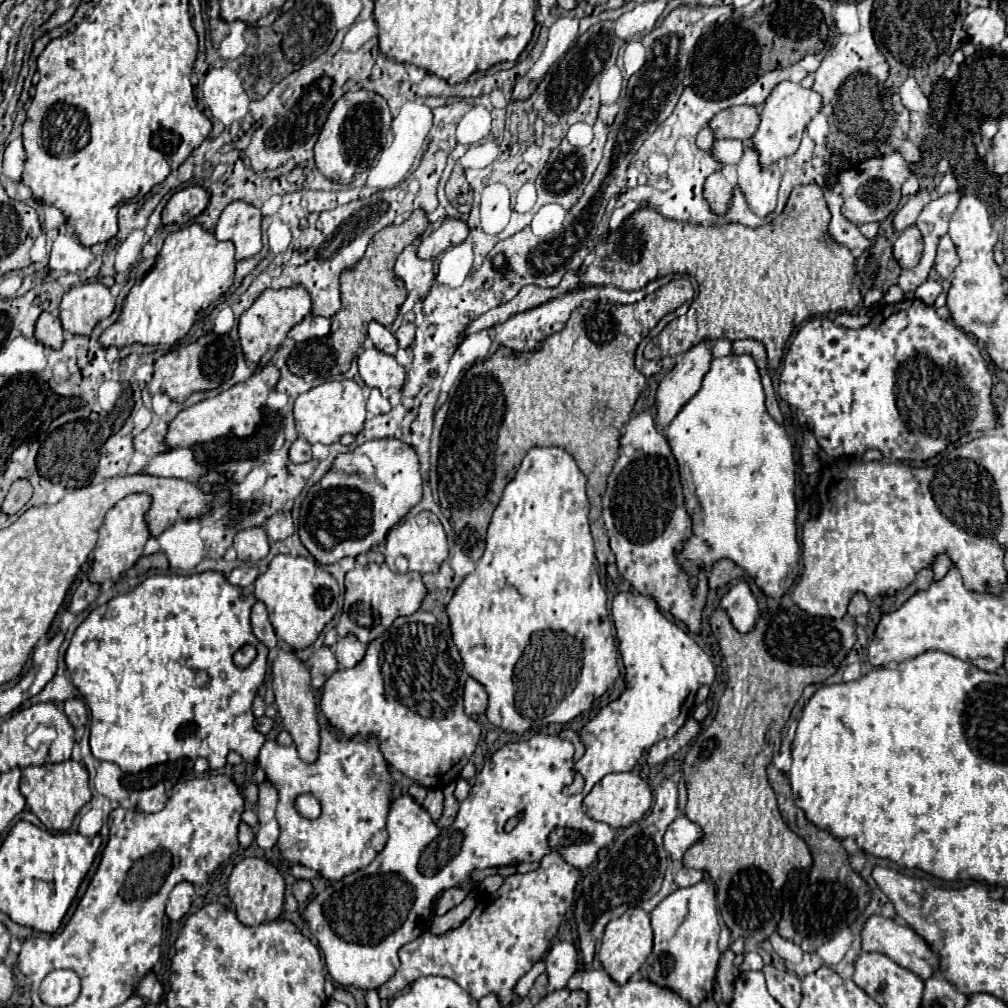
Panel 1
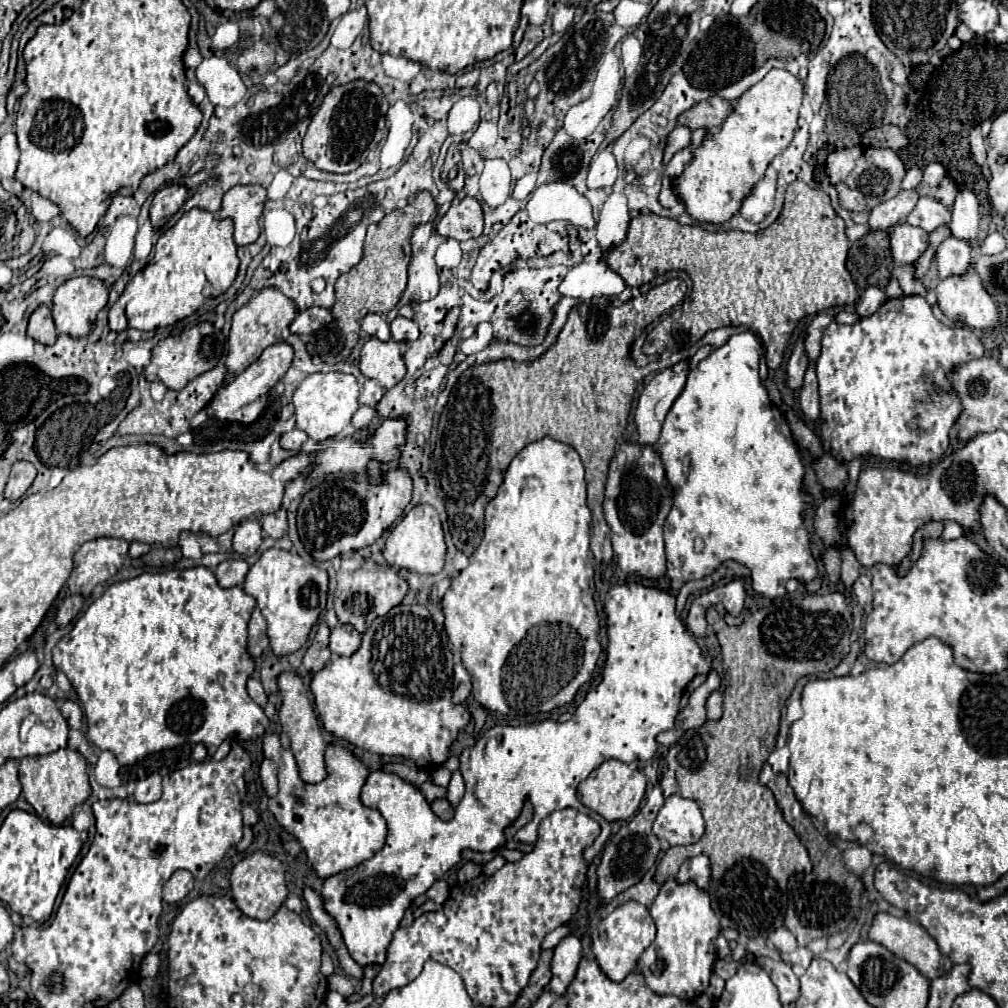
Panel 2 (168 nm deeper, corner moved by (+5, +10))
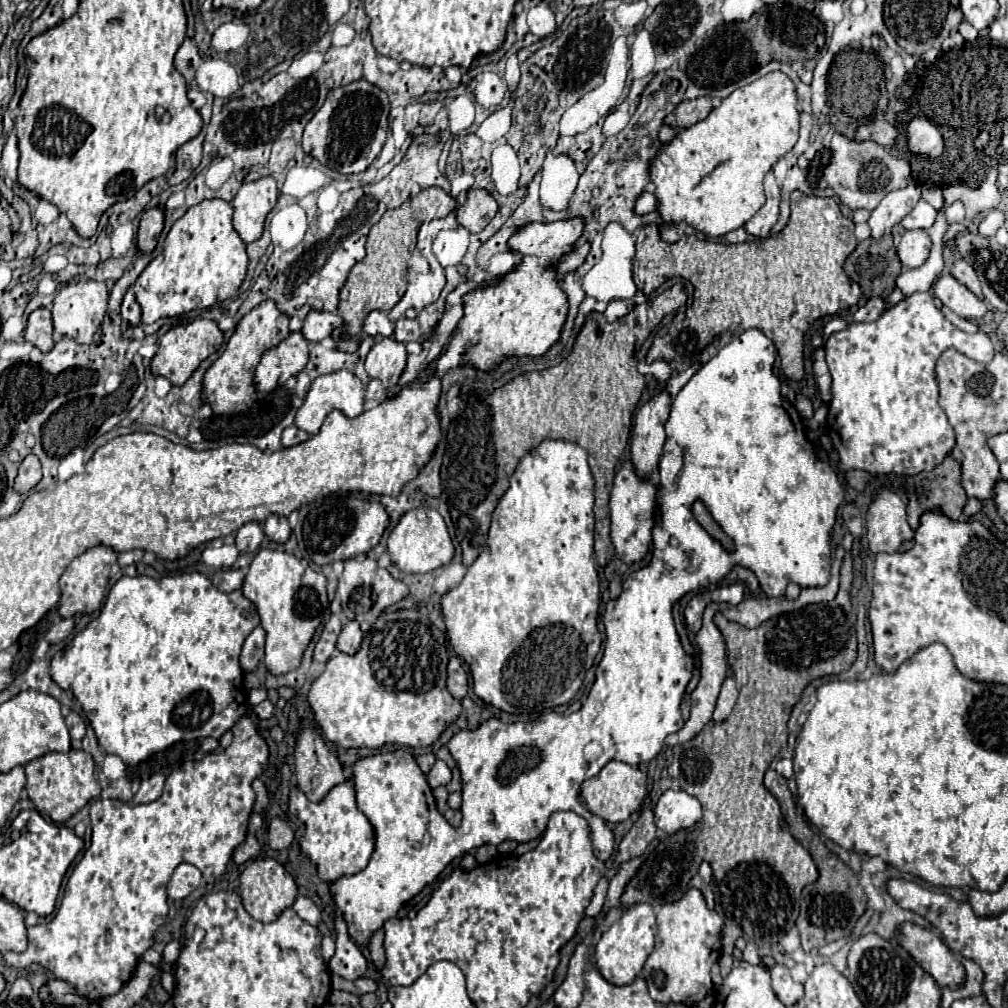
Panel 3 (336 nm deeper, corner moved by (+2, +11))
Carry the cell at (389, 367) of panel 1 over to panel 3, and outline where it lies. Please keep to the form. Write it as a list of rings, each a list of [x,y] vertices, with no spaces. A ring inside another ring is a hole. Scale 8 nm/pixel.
[[[384,337],[374,343],[366,357],[366,373],[370,379],[380,379],[386,389],[398,385],[400,375],[406,369],[406,349],[392,337]]]

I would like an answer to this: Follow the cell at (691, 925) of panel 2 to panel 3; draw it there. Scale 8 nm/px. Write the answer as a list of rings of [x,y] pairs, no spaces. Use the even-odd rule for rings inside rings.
[[[690,887],[682,899],[662,905],[658,913],[656,945],[644,963],[642,979],[648,983],[650,997],[658,1003],[686,1003],[688,1007],[702,1001],[712,991],[710,969],[722,953],[722,917],[706,907],[702,893]]]

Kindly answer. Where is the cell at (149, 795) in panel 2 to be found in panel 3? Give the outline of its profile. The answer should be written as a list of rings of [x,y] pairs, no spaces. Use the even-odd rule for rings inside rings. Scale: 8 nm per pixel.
[[[156,773],[150,779],[142,781],[138,793],[134,795],[134,803],[152,803],[152,801],[156,801],[164,791],[164,779],[166,777],[162,773]]]

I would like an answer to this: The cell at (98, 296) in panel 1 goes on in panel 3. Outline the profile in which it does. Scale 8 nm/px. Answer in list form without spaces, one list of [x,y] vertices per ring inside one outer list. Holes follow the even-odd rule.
[[[98,281],[70,283],[64,289],[60,289],[54,297],[54,309],[52,309],[54,331],[60,333],[62,337],[74,339],[76,343],[92,343],[94,335],[100,329],[100,323],[104,319],[106,307],[108,307],[106,283],[98,283]]]

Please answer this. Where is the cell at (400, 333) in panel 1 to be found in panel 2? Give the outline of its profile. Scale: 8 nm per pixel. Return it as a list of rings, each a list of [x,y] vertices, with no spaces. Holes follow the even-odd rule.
[[[397,316],[391,322],[391,338],[395,342],[411,342],[411,340],[417,340],[417,336],[419,336],[419,328],[413,320]]]

